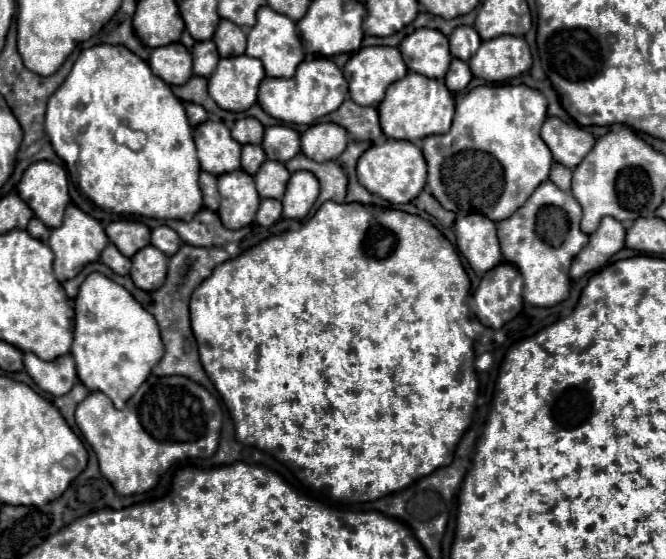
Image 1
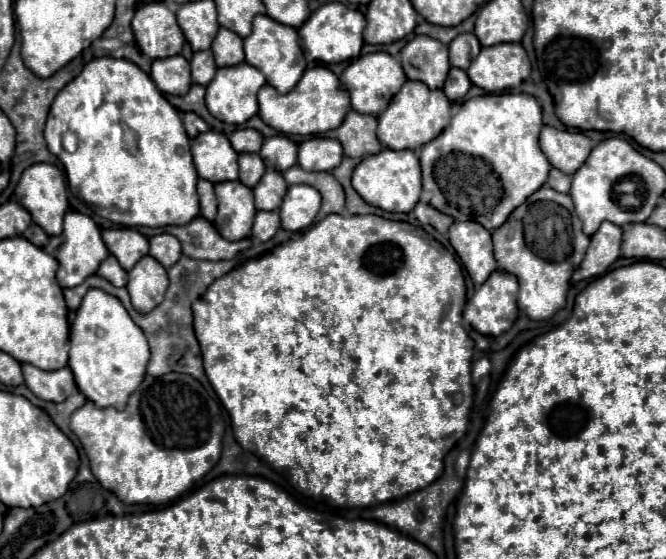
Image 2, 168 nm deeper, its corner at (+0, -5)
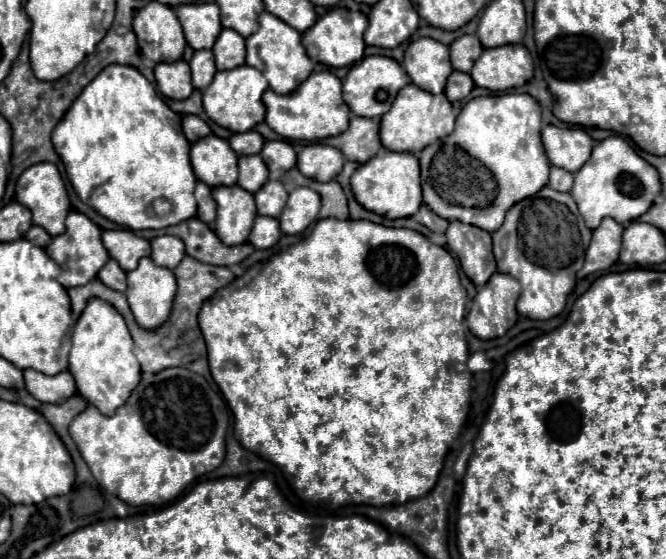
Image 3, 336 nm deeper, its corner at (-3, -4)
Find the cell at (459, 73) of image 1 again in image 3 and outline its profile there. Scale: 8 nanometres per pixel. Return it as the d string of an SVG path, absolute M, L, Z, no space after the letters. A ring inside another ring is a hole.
M453 72L447 80L447 86L445 86L445 96L451 100L451 102L461 102L469 96L469 92L473 90L473 80L469 74L465 72Z

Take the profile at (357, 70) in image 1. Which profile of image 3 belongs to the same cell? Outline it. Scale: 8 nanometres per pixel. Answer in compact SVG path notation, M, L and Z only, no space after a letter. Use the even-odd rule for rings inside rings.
M369 56L369 58L363 58L361 62L357 62L355 66L351 66L351 70L347 72L347 76L343 80L343 100L347 102L347 106L351 108L351 112L355 116L379 118L391 108L397 92L403 86L407 86L409 82L411 82L411 78L401 68L401 64L395 62L393 58Z

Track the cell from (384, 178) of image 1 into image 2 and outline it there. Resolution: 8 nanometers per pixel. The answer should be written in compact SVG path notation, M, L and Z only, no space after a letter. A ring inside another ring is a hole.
M382 149L380 153L372 157L364 157L354 173L352 173L352 187L358 191L358 195L384 211L392 213L408 213L414 209L414 205L420 199L422 191L422 173L420 173L420 161L414 151L394 151L394 149Z

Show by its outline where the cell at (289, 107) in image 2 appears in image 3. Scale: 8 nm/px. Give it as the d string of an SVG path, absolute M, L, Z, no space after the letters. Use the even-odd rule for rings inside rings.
M329 70L313 72L293 94L287 96L267 90L263 94L263 102L267 106L267 116L265 116L267 126L285 140L315 142L329 136L337 136L339 132L347 130L351 114L351 110L341 98L341 80Z

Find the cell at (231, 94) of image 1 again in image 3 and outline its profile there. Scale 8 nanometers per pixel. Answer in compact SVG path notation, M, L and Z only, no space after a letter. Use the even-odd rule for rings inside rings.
M247 64L233 68L233 70L217 72L213 82L203 90L203 108L215 124L219 124L231 132L247 132L247 130L255 128L259 122L263 122L263 118L265 118L265 104L261 100L261 96L267 88L269 88L269 84L263 78L263 74Z

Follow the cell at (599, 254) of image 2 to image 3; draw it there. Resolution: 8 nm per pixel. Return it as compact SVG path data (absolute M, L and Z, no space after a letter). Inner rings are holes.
M605 218L599 228L593 230L593 238L585 256L585 266L577 272L577 276L585 278L587 274L607 270L613 262L617 262L621 250L621 234L623 226L611 218Z

